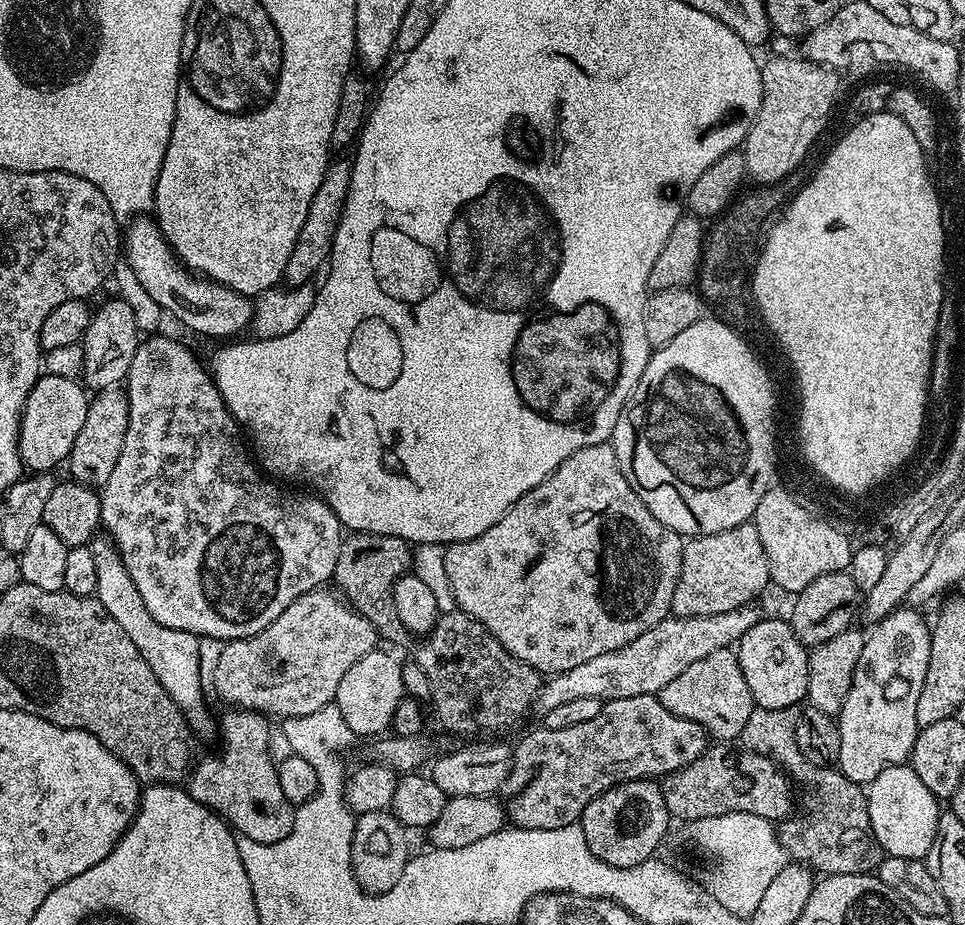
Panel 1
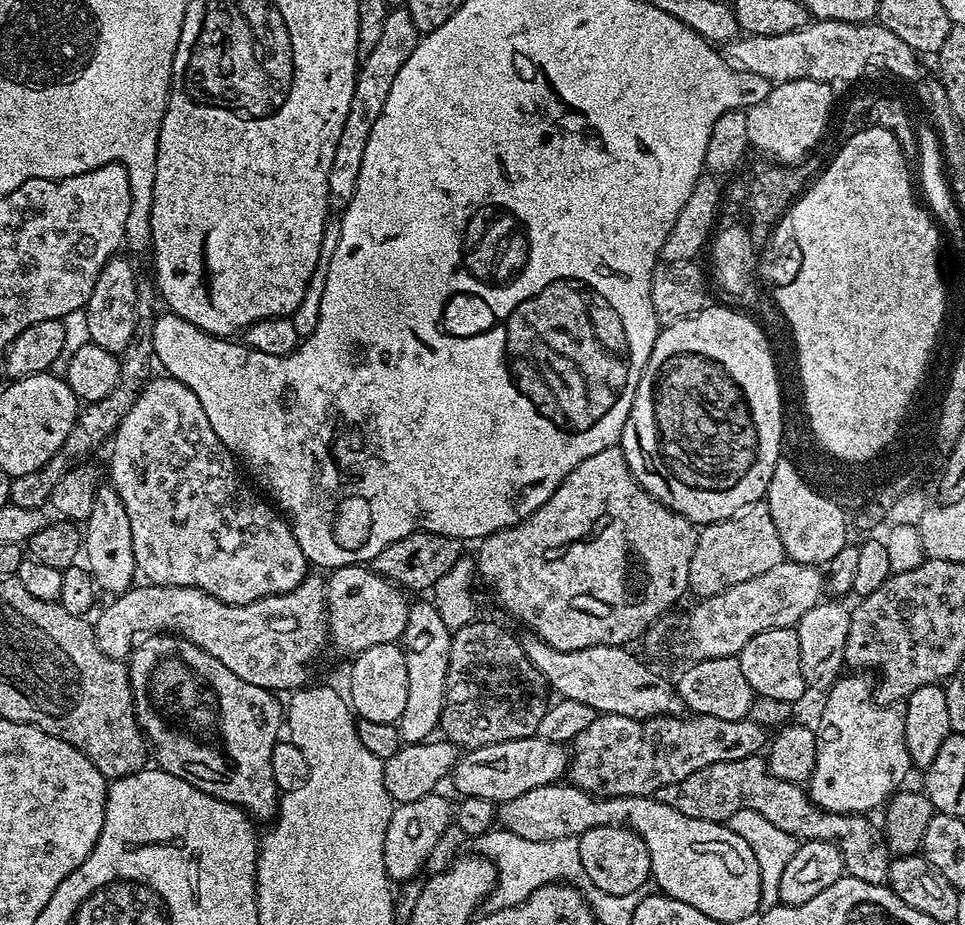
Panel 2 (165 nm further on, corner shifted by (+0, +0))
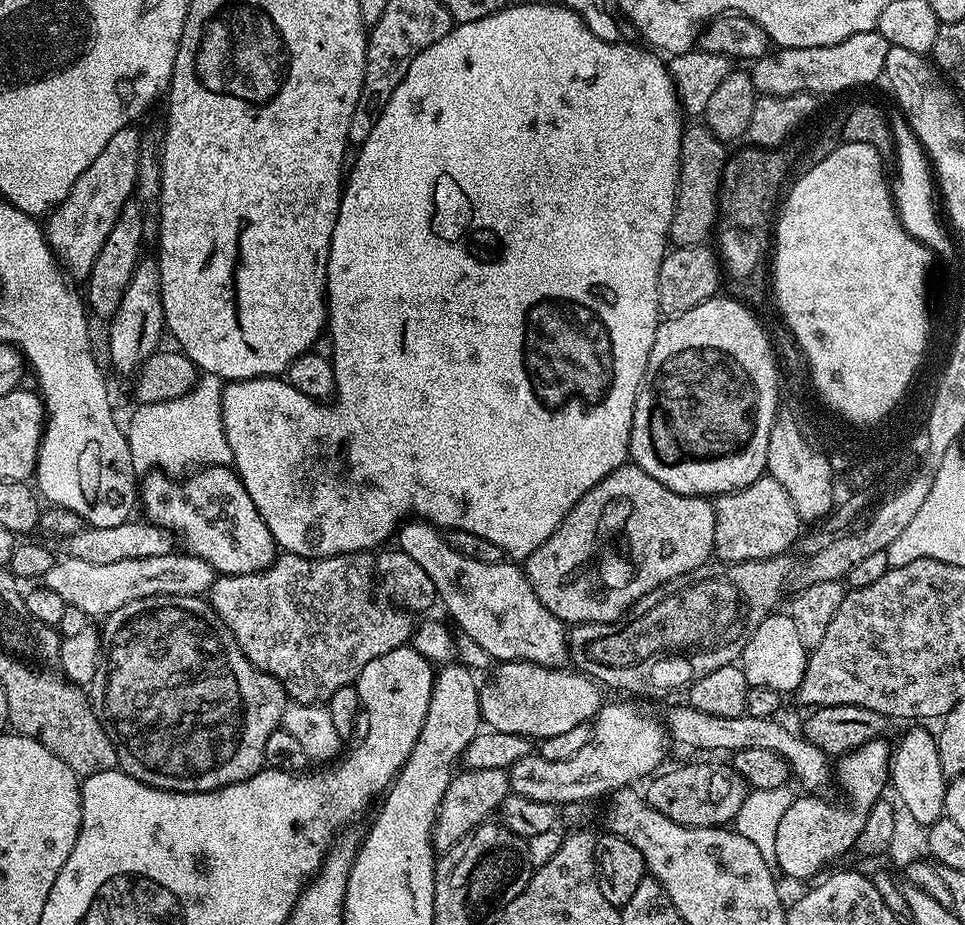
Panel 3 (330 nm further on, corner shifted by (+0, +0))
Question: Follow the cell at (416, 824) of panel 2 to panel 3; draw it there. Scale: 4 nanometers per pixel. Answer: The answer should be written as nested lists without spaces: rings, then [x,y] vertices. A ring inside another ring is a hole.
[[[464,768],[453,775],[450,786],[442,794],[442,802],[436,811],[436,821],[432,827],[432,846],[437,853],[443,854],[450,850],[465,836],[476,831],[481,824],[489,819],[488,816],[499,809],[500,804],[510,794],[508,773],[505,769],[474,770]]]

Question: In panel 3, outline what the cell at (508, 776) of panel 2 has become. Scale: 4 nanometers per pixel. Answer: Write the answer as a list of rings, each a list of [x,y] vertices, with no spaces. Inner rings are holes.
[[[608,702],[597,712],[591,725],[590,742],[570,758],[551,760],[533,754],[514,762],[514,766],[507,769],[511,791],[518,796],[557,806],[580,804],[583,800],[607,797],[619,788],[635,785],[635,780],[643,781],[661,767],[659,764],[664,760],[664,747],[670,744],[670,736],[661,721],[659,724],[642,709],[632,704]]]

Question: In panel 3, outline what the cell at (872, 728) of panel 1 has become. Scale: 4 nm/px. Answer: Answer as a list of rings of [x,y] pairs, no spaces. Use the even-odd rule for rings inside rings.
[[[887,739],[872,740],[868,744],[858,746],[853,752],[845,752],[834,764],[834,780],[840,783],[840,788],[844,791],[844,796],[848,799],[849,808],[844,804],[831,804],[828,800],[823,800],[820,794],[800,794],[792,801],[790,810],[782,814],[782,822],[778,822],[778,838],[774,846],[776,854],[775,867],[780,868],[792,880],[808,880],[819,877],[825,871],[831,860],[836,860],[839,856],[850,853],[856,847],[856,839],[862,834],[862,826],[866,822],[868,812],[885,795],[884,787],[887,789],[890,784],[888,765],[891,761],[893,749],[888,748]]]

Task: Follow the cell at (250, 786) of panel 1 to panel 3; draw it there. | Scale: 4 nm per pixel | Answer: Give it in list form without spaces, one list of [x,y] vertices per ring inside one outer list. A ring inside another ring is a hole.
[[[154,596],[138,598],[118,607],[108,616],[103,617],[100,658],[92,674],[90,699],[92,709],[102,722],[106,734],[116,748],[116,762],[119,771],[138,778],[138,782],[152,788],[161,788],[167,792],[209,792],[234,782],[242,782],[265,767],[266,741],[281,727],[280,719],[284,713],[286,697],[284,687],[269,672],[256,668],[244,657],[244,651],[238,646],[234,634],[222,622],[222,618],[204,596]]]

